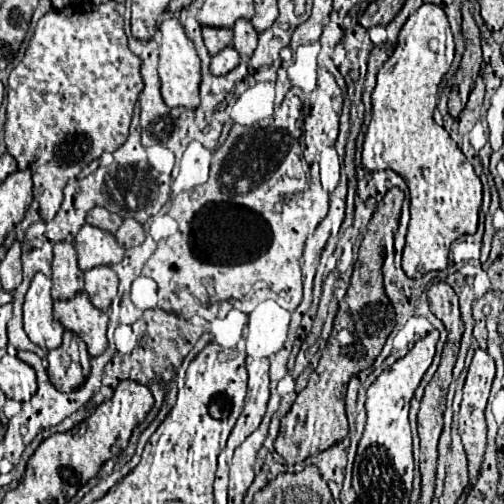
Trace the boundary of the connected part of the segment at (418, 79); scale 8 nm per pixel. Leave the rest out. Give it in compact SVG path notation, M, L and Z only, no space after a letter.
M421 5L403 25L393 55L383 63L377 73L377 87L371 95L373 115L363 145L363 165L370 172L393 169L409 185L411 197L411 221L407 231L407 243L403 249L403 271L409 277L421 277L429 271L443 271L447 267L449 245L465 235L477 231L477 217L481 211L483 185L473 171L473 165L465 159L457 143L449 133L435 123L433 113L438 103L438 89L443 75L453 63L453 35L445 11L439 5Z

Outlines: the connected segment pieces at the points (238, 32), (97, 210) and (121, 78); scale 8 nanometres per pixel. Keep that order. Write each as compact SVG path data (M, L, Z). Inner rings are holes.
M237 19L233 31L235 31L235 49L239 51L239 55L251 57L255 47L257 47L257 31L251 25L251 21L249 19Z
M93 207L89 213L87 213L87 223L89 225L95 225L99 229L105 229L109 233L115 233L119 229L119 225L123 223L123 219L117 215L117 213L111 213L107 211L105 207Z
M79 1L63 9L51 9L39 19L25 57L9 75L5 145L19 169L31 167L33 193L43 219L55 217L63 201L63 187L71 177L77 177L87 163L99 159L103 153L117 151L127 141L141 87L141 59L127 47L123 17L115 1L101 5Z

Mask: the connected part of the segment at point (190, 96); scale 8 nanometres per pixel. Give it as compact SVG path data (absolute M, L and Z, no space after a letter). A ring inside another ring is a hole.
M171 17L159 25L161 43L159 43L159 77L161 77L161 95L169 107L189 107L199 105L199 85L201 85L201 59L195 51L193 41L185 35L179 19Z

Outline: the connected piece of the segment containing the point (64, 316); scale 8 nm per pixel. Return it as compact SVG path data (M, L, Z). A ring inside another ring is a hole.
M79 291L73 299L67 301L55 301L53 303L53 315L65 325L65 329L77 333L89 349L89 355L101 355L107 347L107 313L93 307L89 301L89 295L85 291Z

